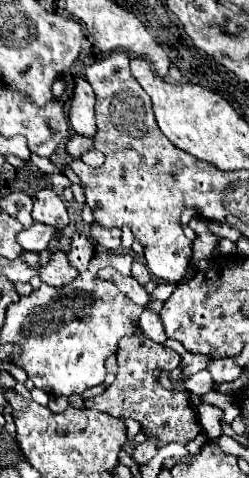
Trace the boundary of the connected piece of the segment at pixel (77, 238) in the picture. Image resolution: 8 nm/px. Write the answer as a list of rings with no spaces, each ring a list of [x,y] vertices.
[[[75,234],[73,242],[71,242],[71,252],[67,254],[67,258],[71,258],[73,266],[79,272],[85,272],[85,268],[89,266],[89,262],[91,262],[93,256],[95,256],[93,242],[85,234]]]

